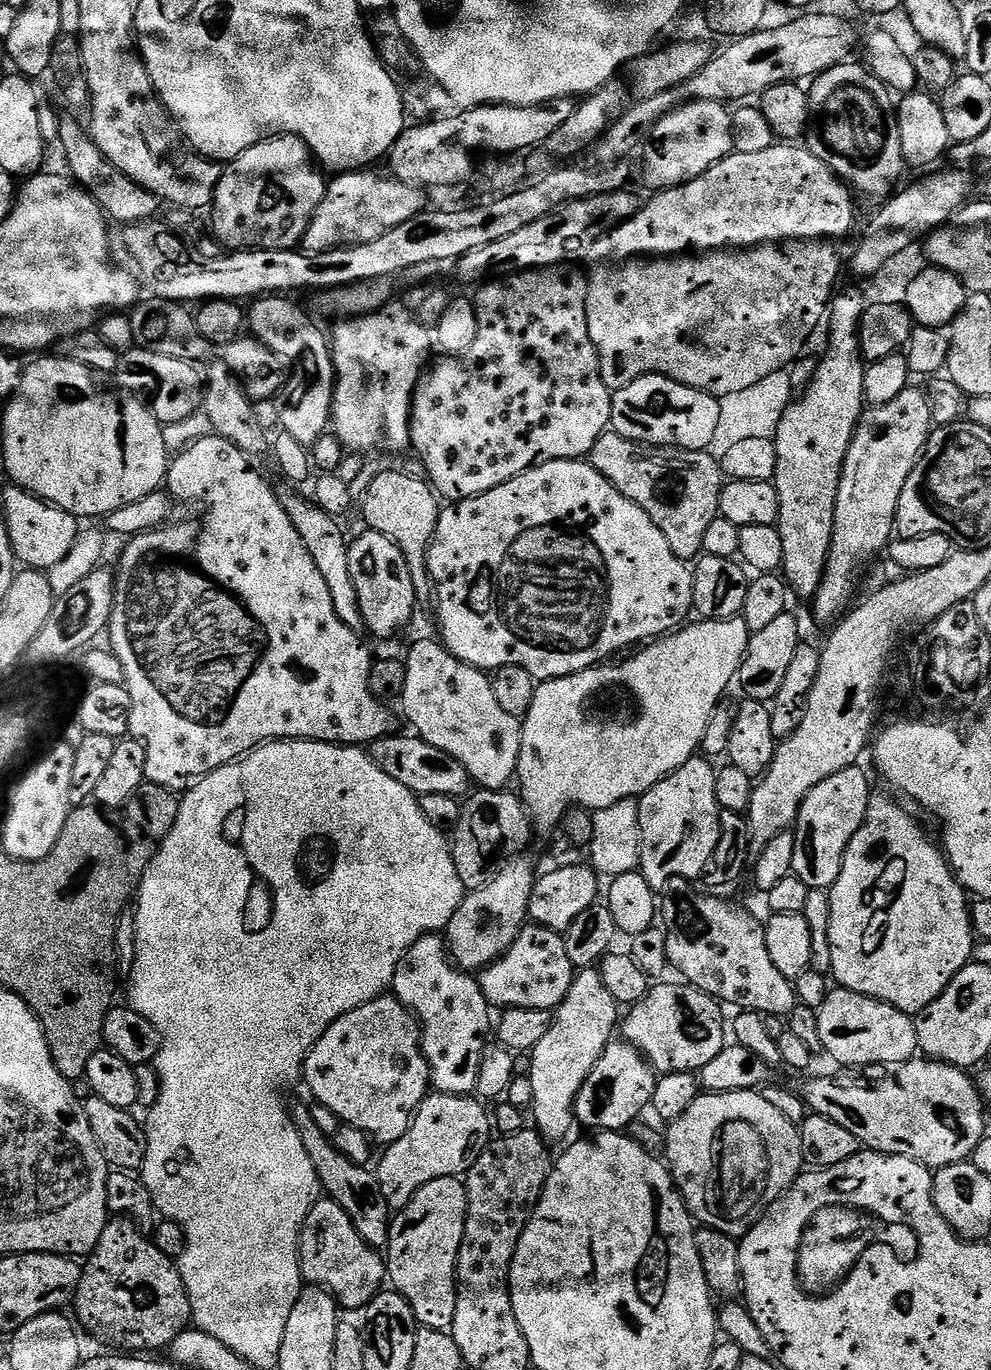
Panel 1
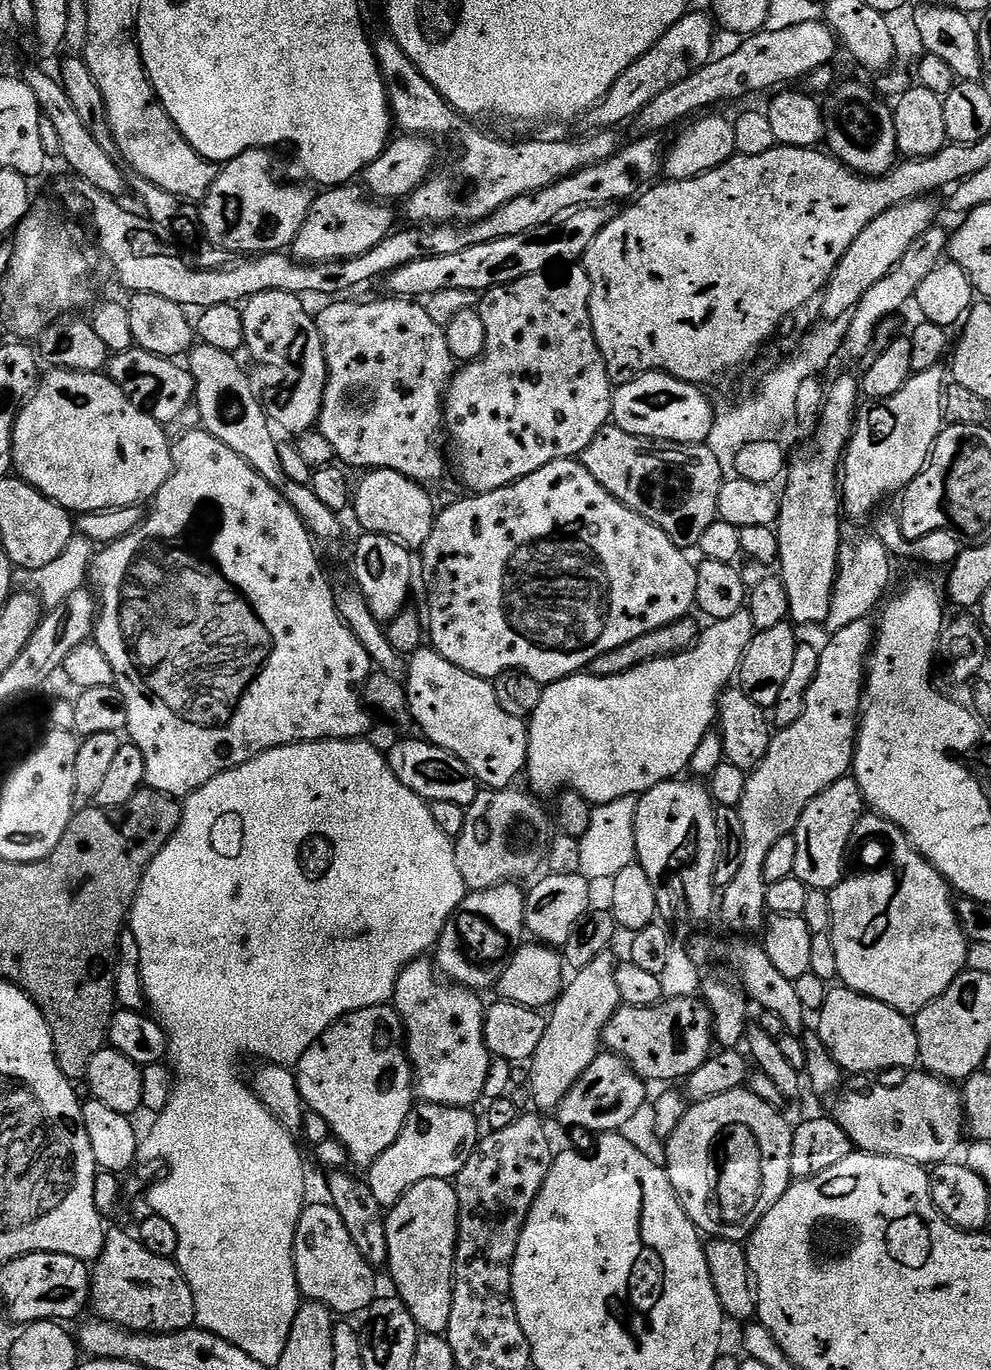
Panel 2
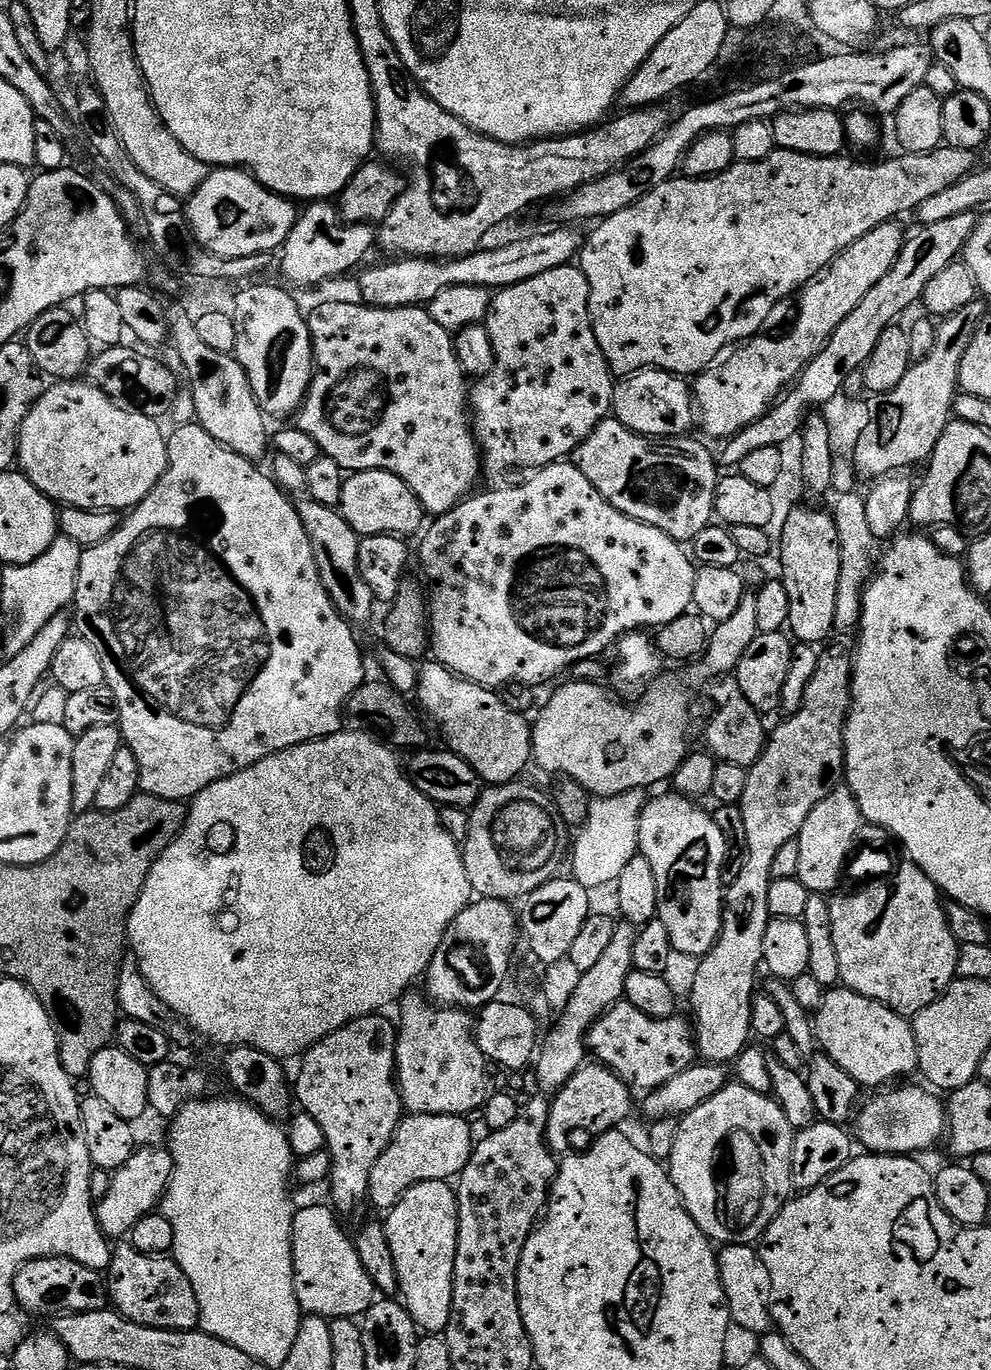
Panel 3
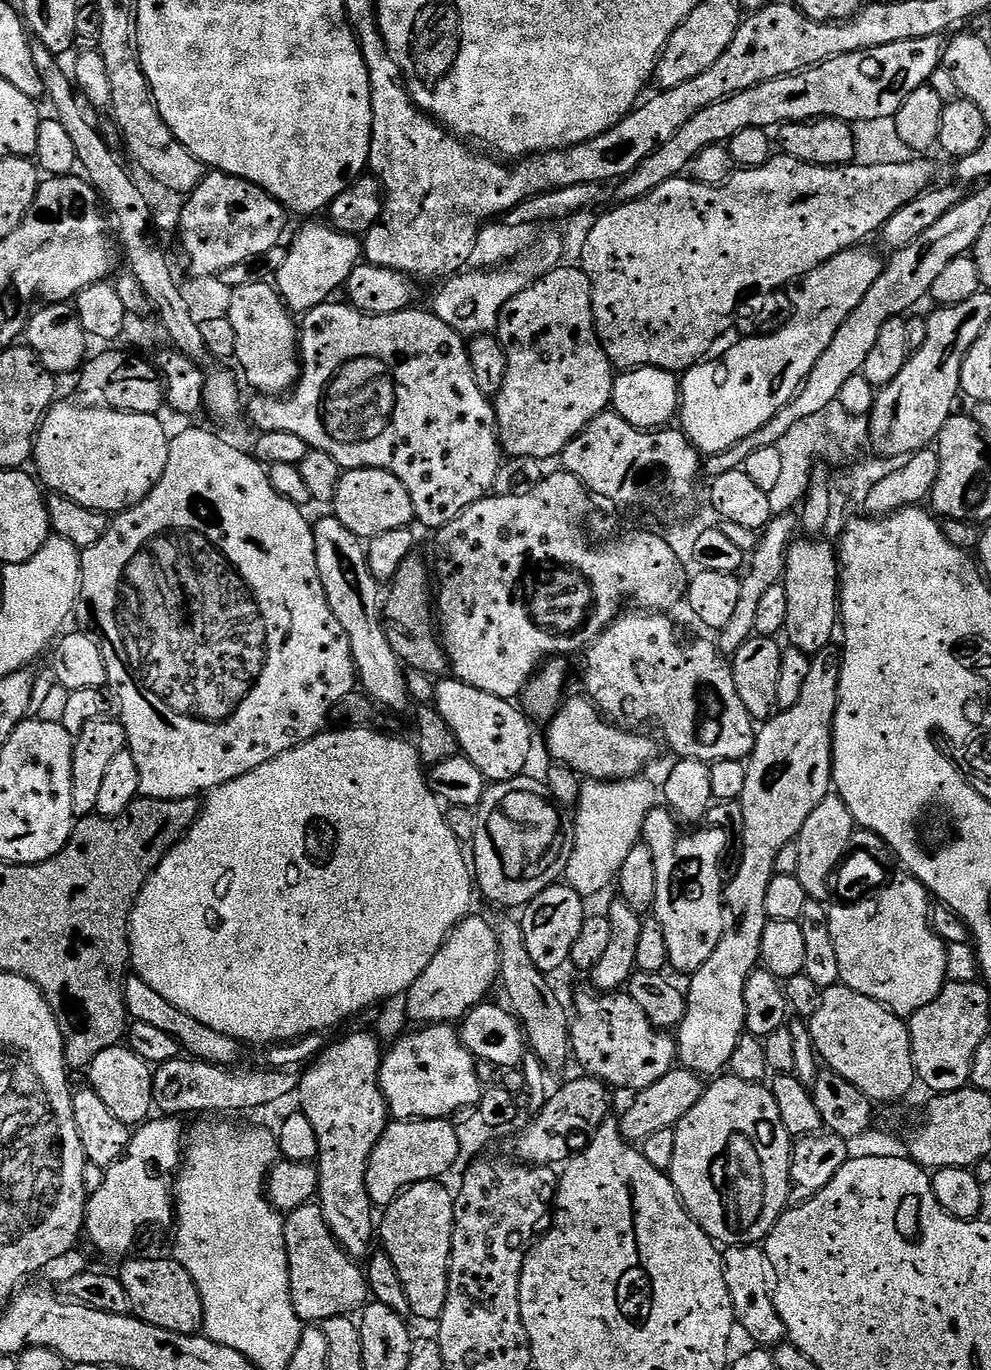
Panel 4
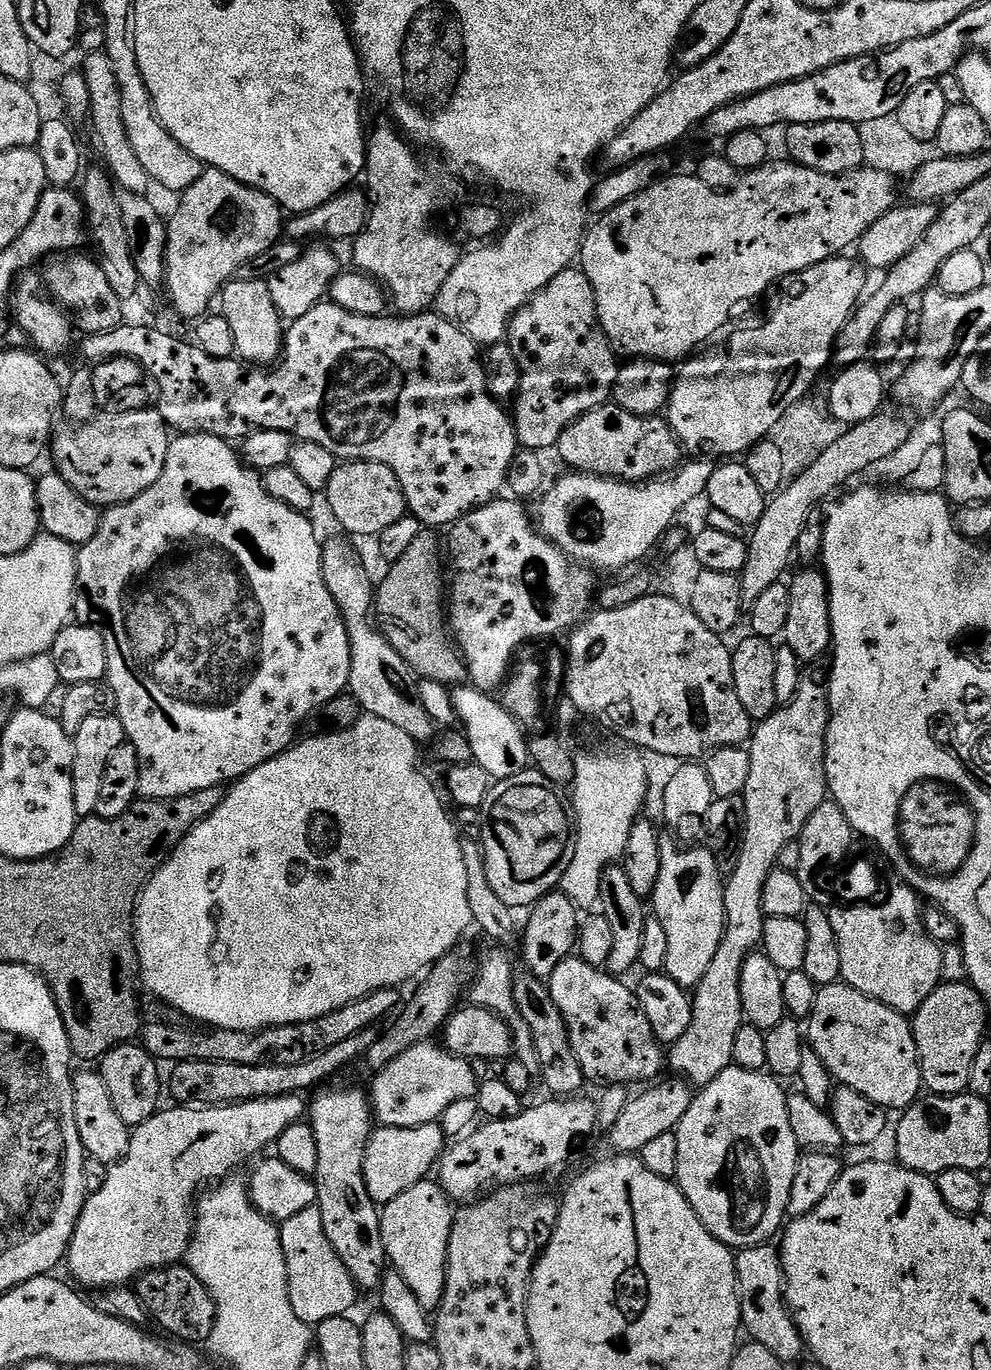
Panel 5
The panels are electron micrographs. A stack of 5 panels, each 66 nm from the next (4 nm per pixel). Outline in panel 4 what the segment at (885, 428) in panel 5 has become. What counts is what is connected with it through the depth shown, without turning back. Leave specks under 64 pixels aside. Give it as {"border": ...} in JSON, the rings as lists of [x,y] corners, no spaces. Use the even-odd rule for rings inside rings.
{"border":[[[792,514],[773,515],[767,528],[763,529],[762,535],[759,537],[759,544],[755,551],[751,553],[750,567],[743,573],[740,582],[738,606],[734,609],[730,622],[726,622],[726,626],[719,629],[719,651],[725,654],[734,654],[755,633],[754,617],[758,615],[758,601],[765,596],[766,590],[770,590],[770,586],[783,581],[784,567],[786,566],[786,558],[788,557],[788,545],[792,543],[797,532],[798,520]],[[751,564],[752,569],[750,569]]]}

